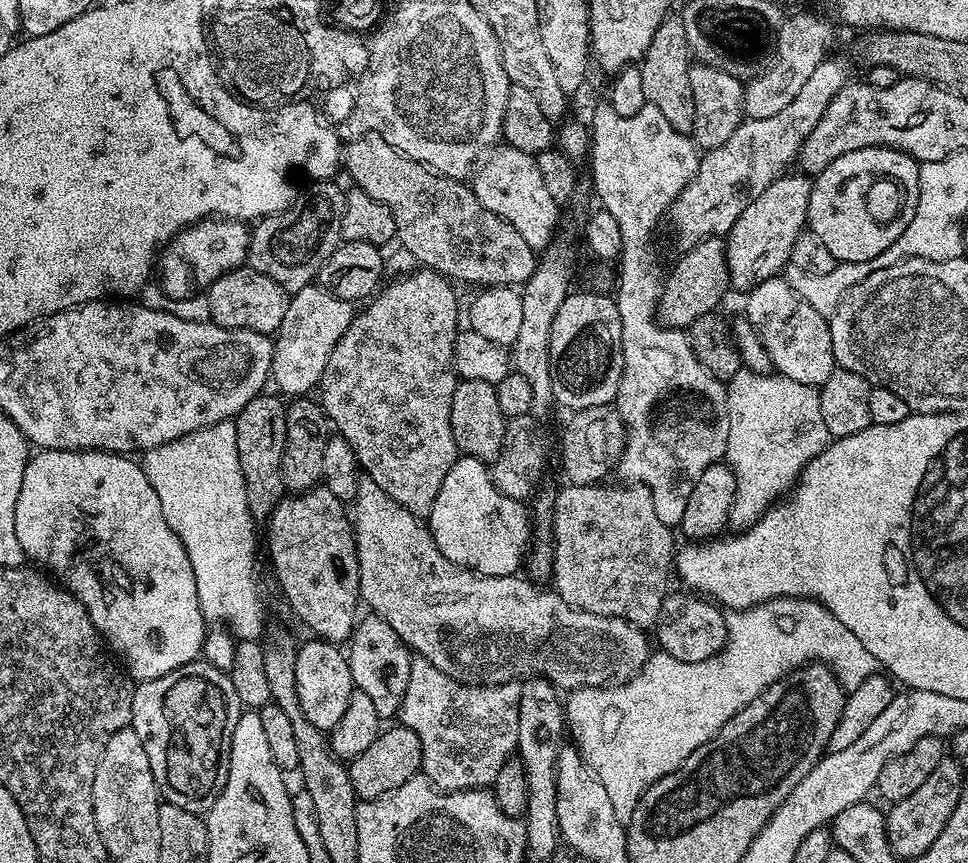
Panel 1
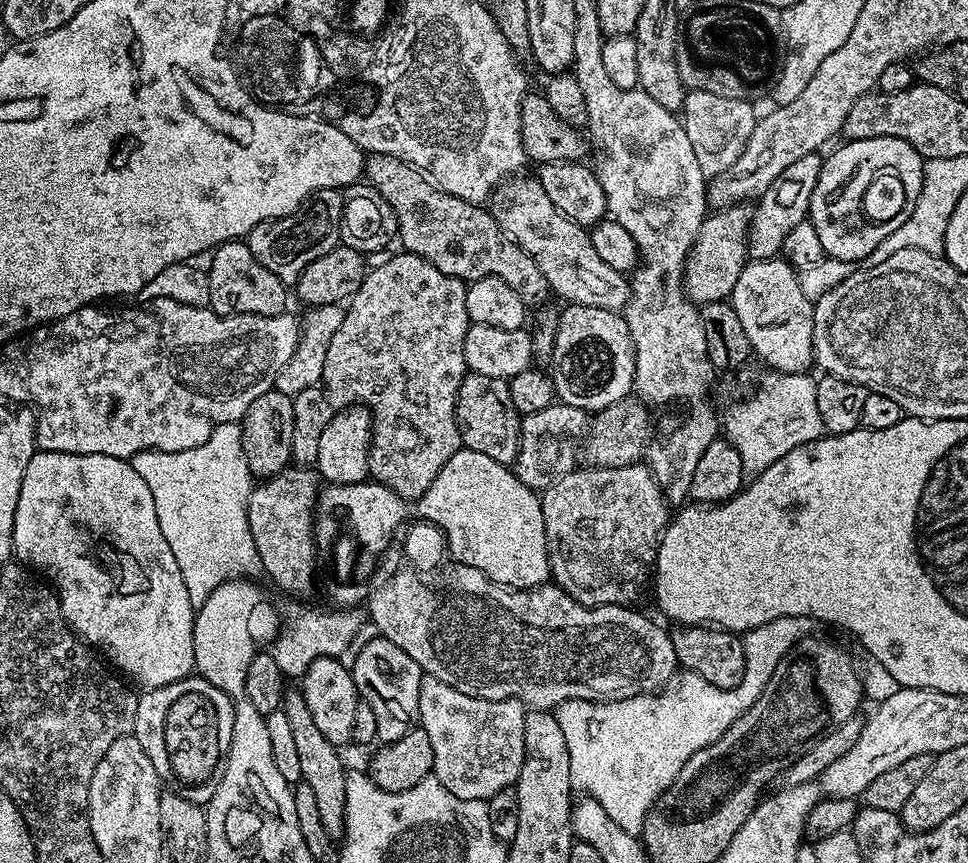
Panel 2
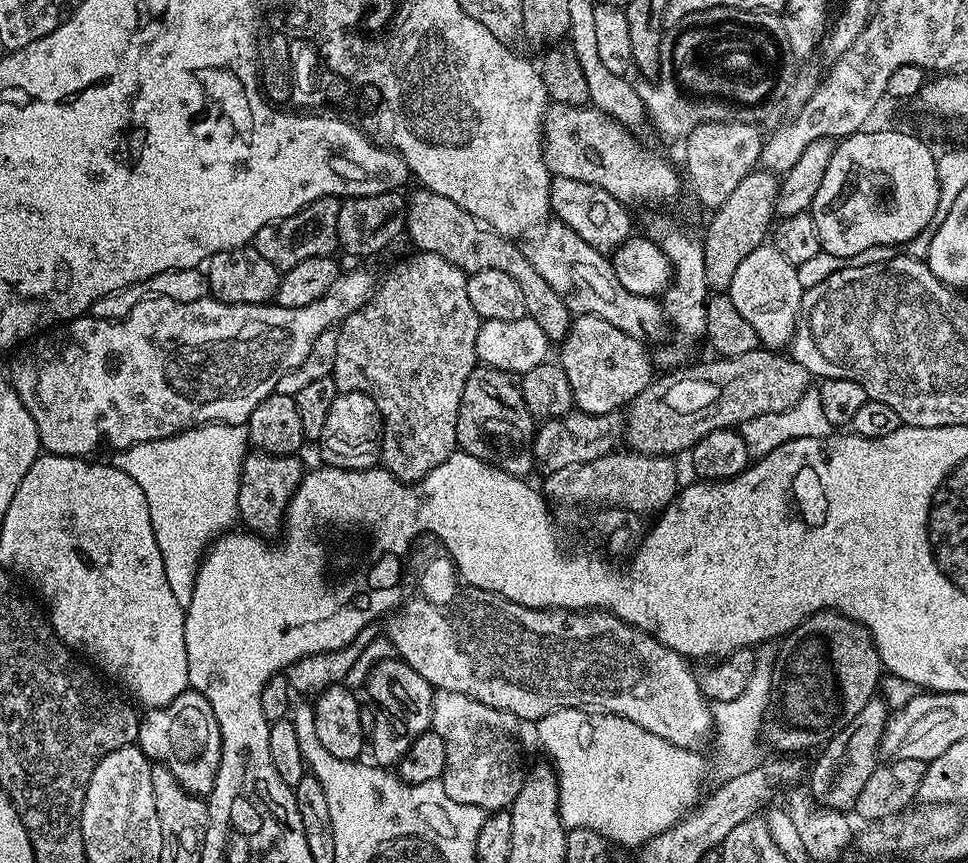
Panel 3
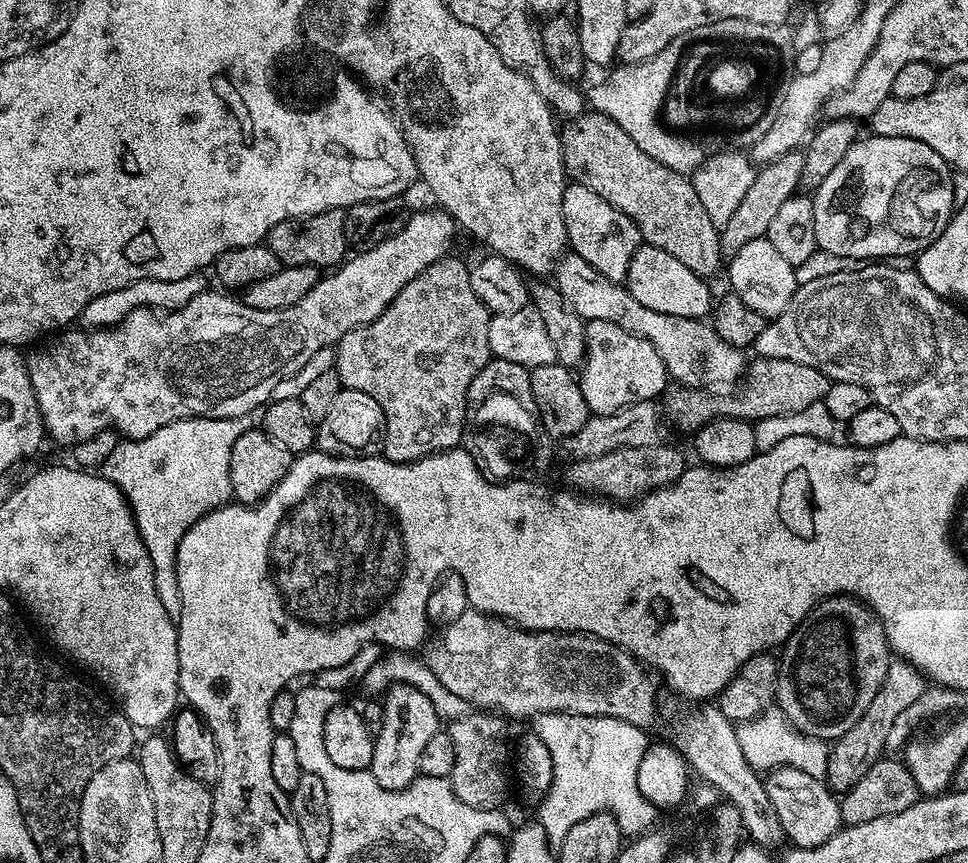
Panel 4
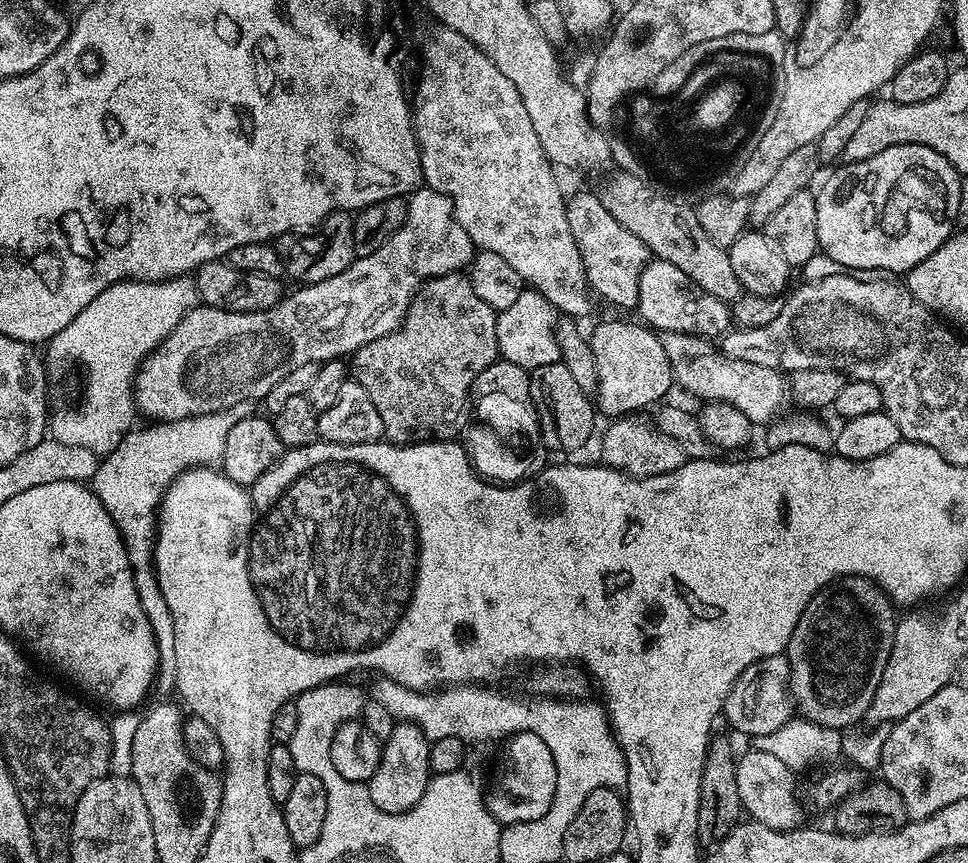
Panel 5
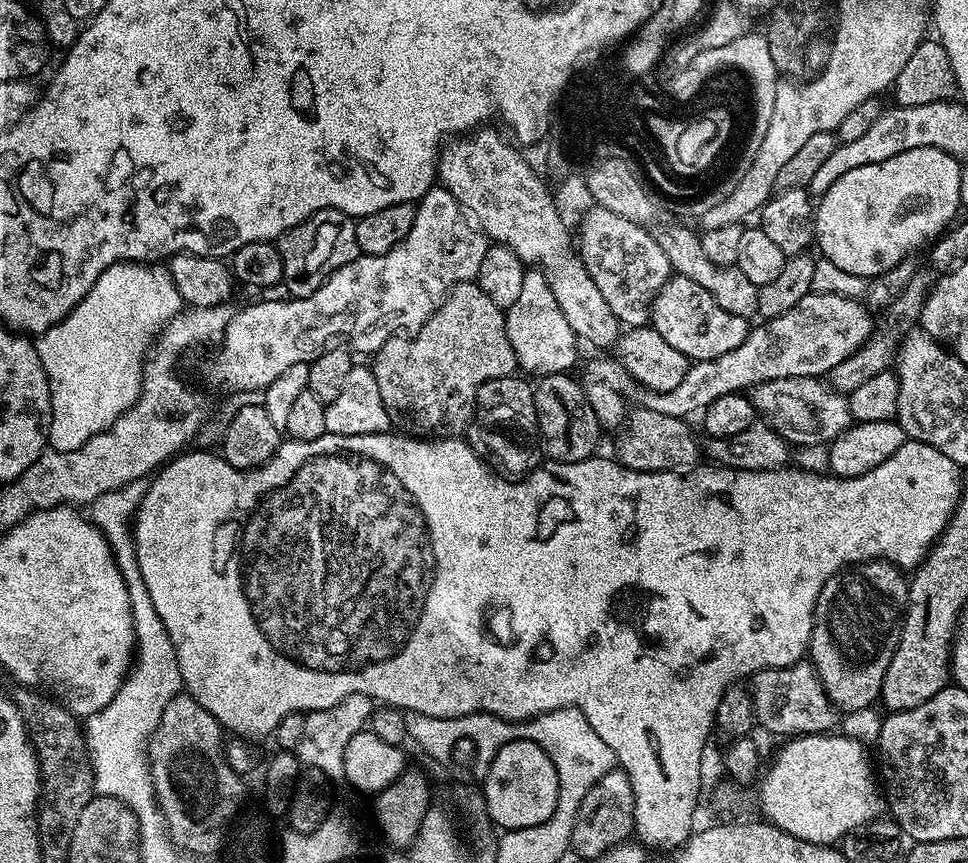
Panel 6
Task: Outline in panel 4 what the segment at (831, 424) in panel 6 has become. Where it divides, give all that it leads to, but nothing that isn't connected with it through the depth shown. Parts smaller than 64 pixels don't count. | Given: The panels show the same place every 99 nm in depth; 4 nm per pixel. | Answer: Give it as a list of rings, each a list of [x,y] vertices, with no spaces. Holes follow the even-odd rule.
[[[565,254],[555,263],[554,283],[556,289],[578,310],[585,322],[601,320],[614,322],[614,326],[622,326],[630,334],[650,342],[654,350],[658,350],[658,358],[666,366],[669,377],[685,388],[699,388],[701,392],[728,394],[741,383],[746,371],[745,353],[722,342],[716,329],[707,319],[678,318],[674,314],[658,314],[642,306],[642,302],[628,293],[627,287],[610,282],[586,262],[586,258],[575,254]]]

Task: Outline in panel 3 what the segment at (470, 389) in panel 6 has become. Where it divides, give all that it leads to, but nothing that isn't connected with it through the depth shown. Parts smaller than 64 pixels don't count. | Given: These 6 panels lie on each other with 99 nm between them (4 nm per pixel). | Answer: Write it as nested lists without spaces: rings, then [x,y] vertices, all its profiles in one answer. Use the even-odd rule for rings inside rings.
[[[417,251],[416,256],[404,260],[384,281],[375,285],[372,297],[354,314],[350,314],[338,325],[338,350],[334,353],[334,366],[332,377],[336,383],[337,393],[342,392],[364,392],[374,402],[380,411],[380,417],[384,423],[384,437],[380,447],[380,464],[390,474],[394,474],[404,484],[414,484],[416,481],[426,478],[434,466],[442,466],[446,458],[457,451],[456,431],[458,430],[458,406],[462,402],[462,390],[466,390],[466,378],[478,367],[476,359],[476,343],[478,342],[478,330],[482,323],[479,314],[474,310],[470,302],[470,294],[466,294],[468,276],[454,262],[446,262],[446,258],[438,258],[438,254]]]

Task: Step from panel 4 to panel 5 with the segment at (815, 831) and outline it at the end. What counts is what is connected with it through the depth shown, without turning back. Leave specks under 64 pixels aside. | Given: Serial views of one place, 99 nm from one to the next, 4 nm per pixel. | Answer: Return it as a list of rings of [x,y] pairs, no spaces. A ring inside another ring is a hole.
[[[750,748],[736,762],[738,794],[745,813],[758,824],[778,831],[796,831],[804,823],[804,808],[798,798],[795,771],[774,754]]]

